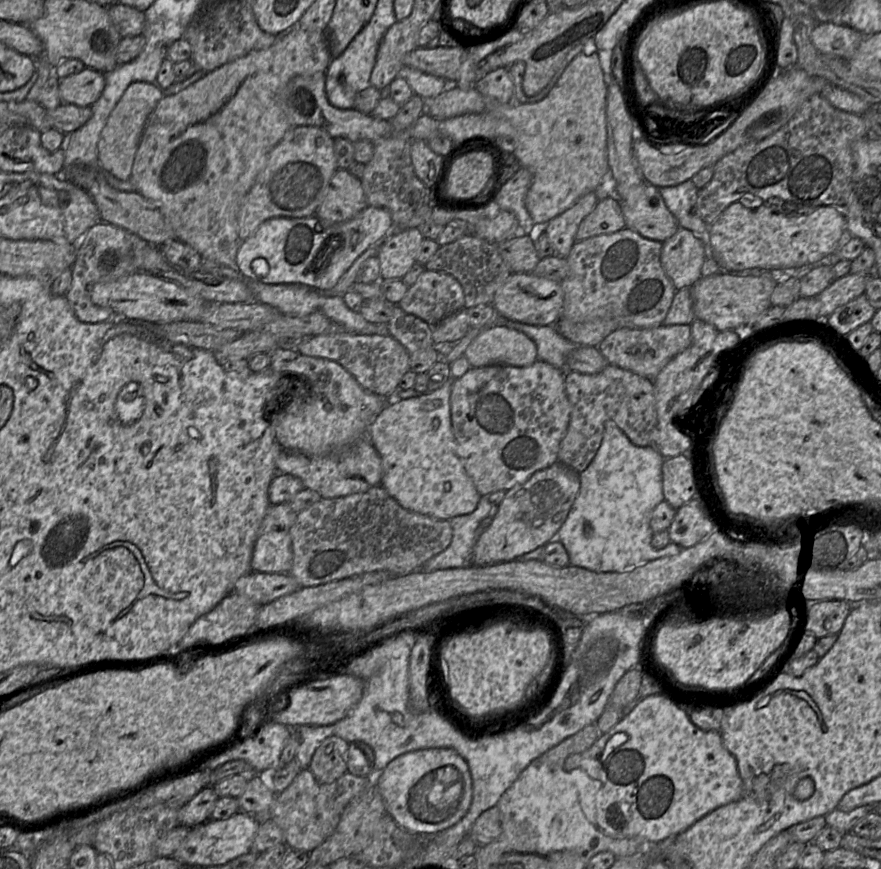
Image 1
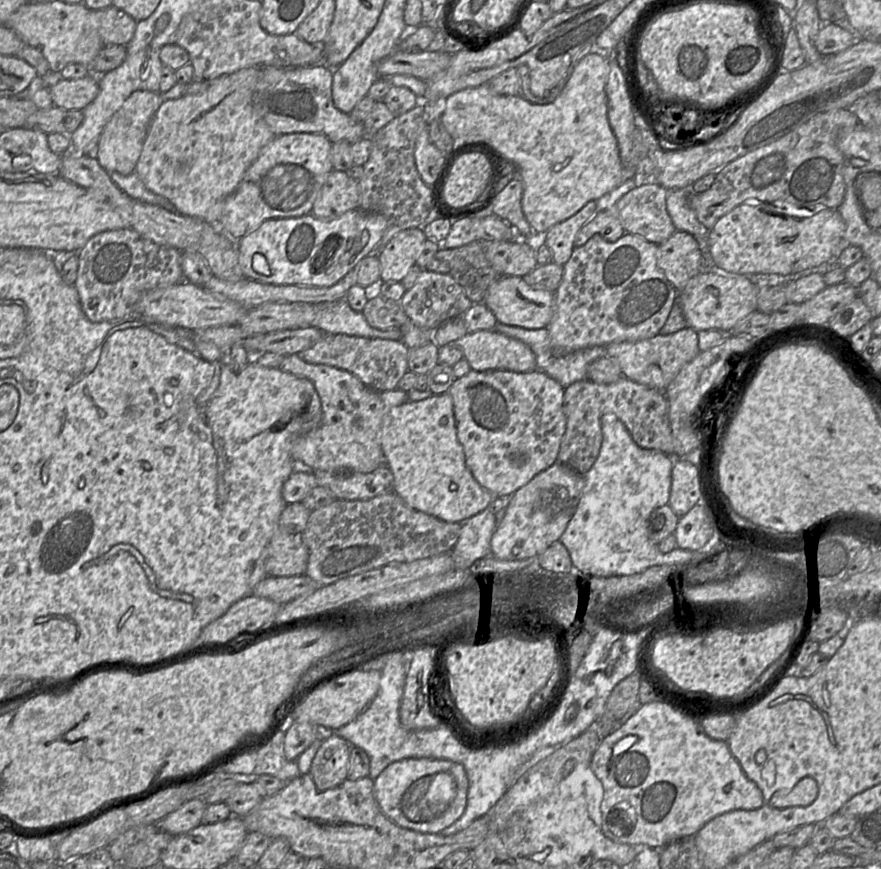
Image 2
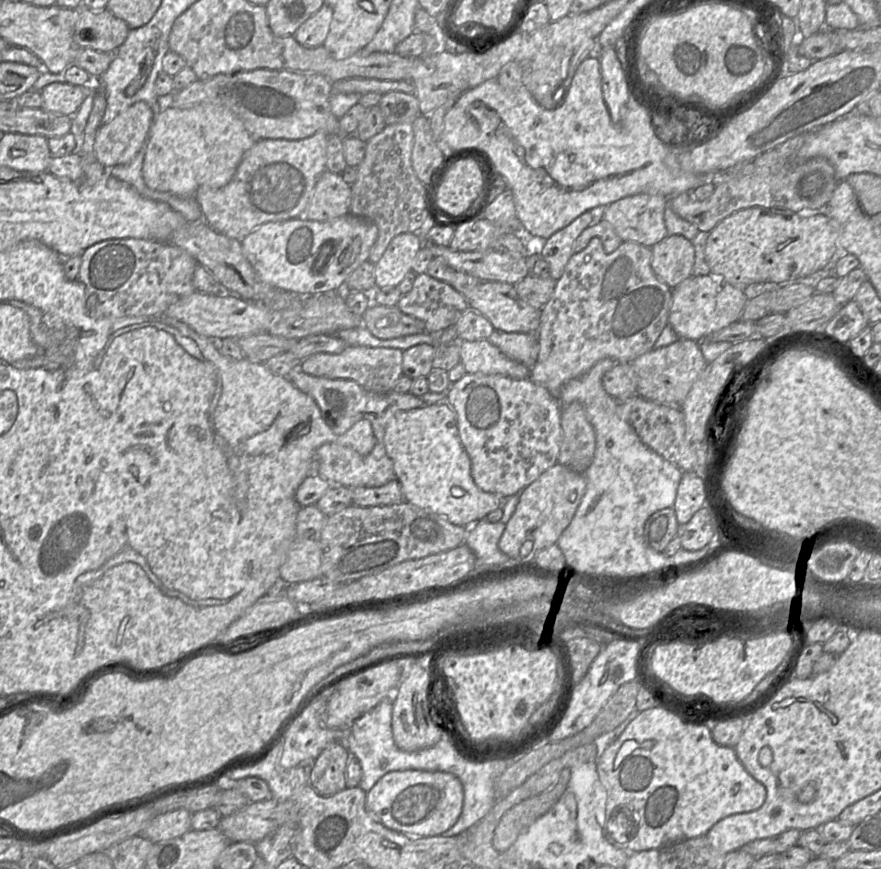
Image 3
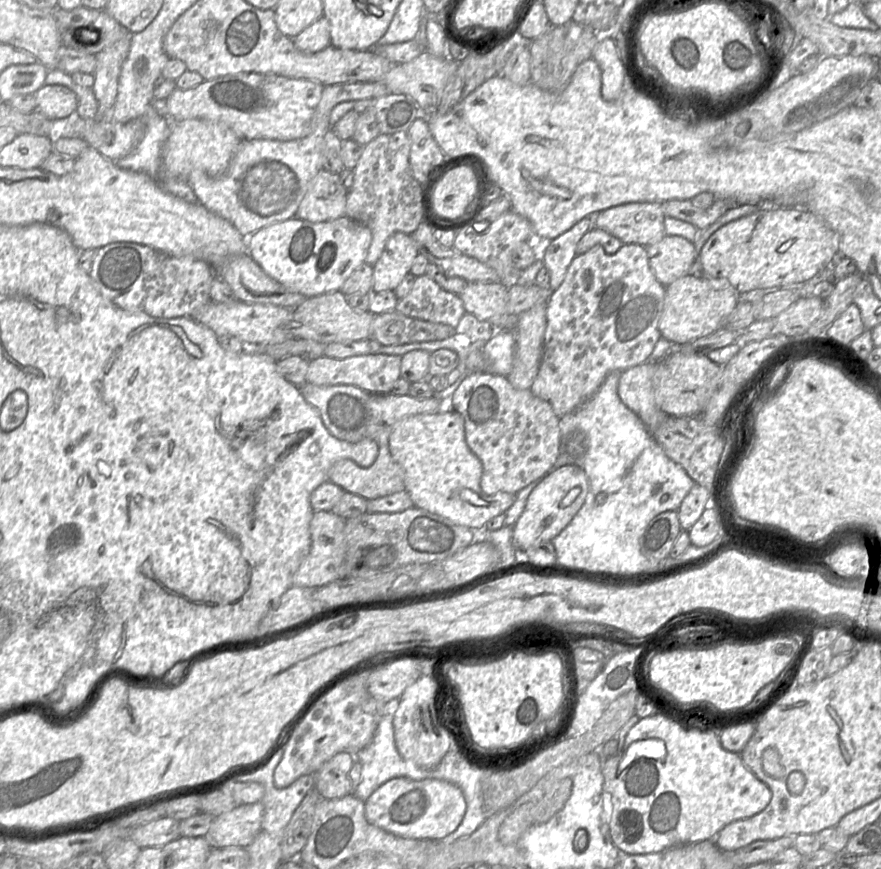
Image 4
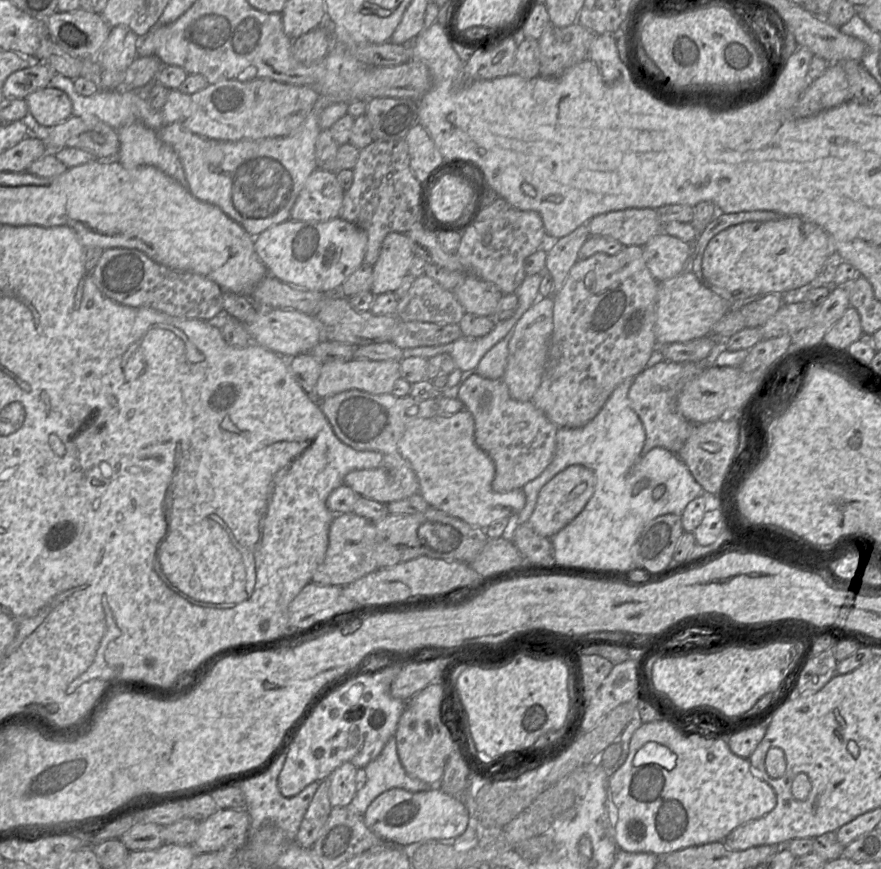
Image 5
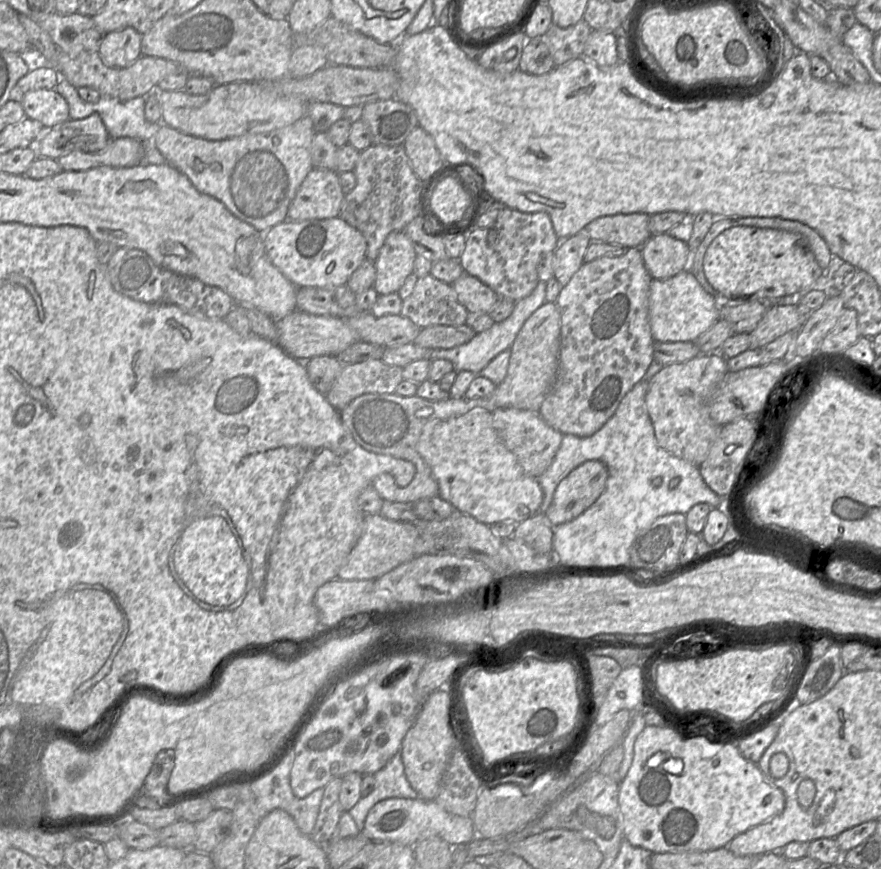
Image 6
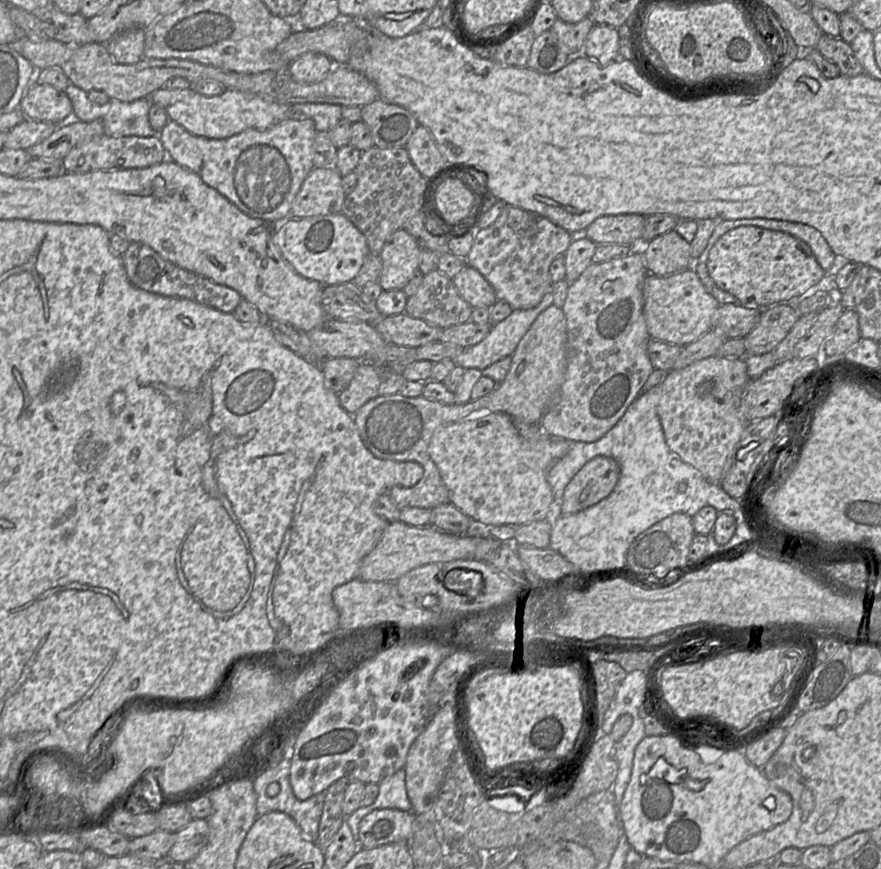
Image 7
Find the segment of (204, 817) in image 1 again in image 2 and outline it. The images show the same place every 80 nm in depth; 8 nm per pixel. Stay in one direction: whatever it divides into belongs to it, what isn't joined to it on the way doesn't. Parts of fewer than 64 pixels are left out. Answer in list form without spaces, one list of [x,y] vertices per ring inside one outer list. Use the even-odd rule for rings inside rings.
[[[194,798],[186,801],[178,809],[157,822],[158,829],[172,836],[185,833],[201,823],[207,806],[204,798]]]

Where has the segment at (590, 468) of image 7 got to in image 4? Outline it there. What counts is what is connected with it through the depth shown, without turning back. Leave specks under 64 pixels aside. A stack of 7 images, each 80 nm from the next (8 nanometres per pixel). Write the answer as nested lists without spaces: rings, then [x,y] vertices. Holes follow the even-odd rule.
[[[564,465],[552,469],[532,490],[525,508],[513,526],[513,545],[518,551],[526,551],[534,544],[552,541],[571,522],[585,502],[589,482],[584,470],[576,465]]]

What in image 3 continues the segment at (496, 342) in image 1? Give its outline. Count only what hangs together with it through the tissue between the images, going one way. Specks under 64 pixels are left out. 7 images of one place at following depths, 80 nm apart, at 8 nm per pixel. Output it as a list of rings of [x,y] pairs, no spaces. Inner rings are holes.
[[[487,339],[479,341],[459,340],[461,363],[469,374],[500,374],[513,379],[529,377],[530,368],[504,355]]]

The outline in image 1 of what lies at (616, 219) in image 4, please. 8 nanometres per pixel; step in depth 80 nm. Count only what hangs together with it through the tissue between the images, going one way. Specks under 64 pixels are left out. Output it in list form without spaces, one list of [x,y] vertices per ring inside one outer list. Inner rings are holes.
[[[642,181],[619,202],[626,227],[644,238],[663,243],[679,229],[676,218],[654,185]]]

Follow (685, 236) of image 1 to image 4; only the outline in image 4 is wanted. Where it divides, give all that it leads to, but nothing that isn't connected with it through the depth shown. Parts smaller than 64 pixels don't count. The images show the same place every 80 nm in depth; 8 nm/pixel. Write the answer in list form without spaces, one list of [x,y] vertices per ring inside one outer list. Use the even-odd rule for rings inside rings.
[[[665,235],[646,248],[649,266],[665,287],[688,274],[697,257],[694,243],[678,235]]]

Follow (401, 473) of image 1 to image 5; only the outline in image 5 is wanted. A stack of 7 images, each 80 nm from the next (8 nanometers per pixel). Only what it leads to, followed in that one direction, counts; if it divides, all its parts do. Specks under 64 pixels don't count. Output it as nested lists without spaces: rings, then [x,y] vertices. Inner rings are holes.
[[[467,410],[411,423],[398,442],[398,450],[412,466],[419,482],[419,494],[429,506],[474,527],[485,529],[499,519],[518,514],[525,506],[522,489],[504,493],[492,490],[495,465],[476,444],[474,419]]]

